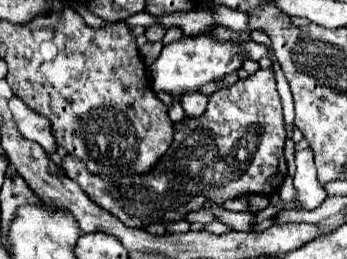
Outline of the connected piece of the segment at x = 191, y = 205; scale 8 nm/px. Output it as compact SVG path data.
M259 69L253 77L237 81L227 89L219 89L211 95L207 111L201 117L185 117L179 123L173 123L175 135L169 151L157 161L157 165L145 173L135 177L107 177L93 175L77 157L67 155L61 161L61 169L67 177L79 183L79 187L87 193L87 197L97 203L101 209L115 215L123 225L145 229L157 221L181 221L191 211L201 211L207 201L225 203L229 199L237 199L243 195L273 195L285 175L287 163L283 157L285 129L283 129L283 111L281 99L275 87L275 75L271 69Z

